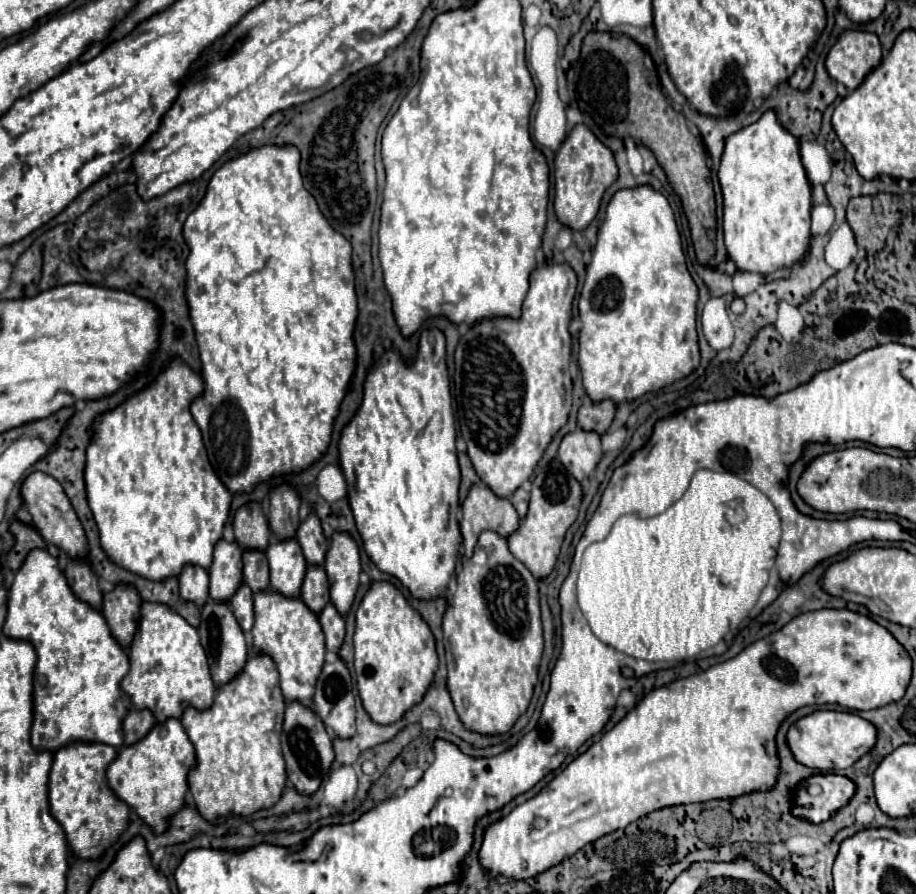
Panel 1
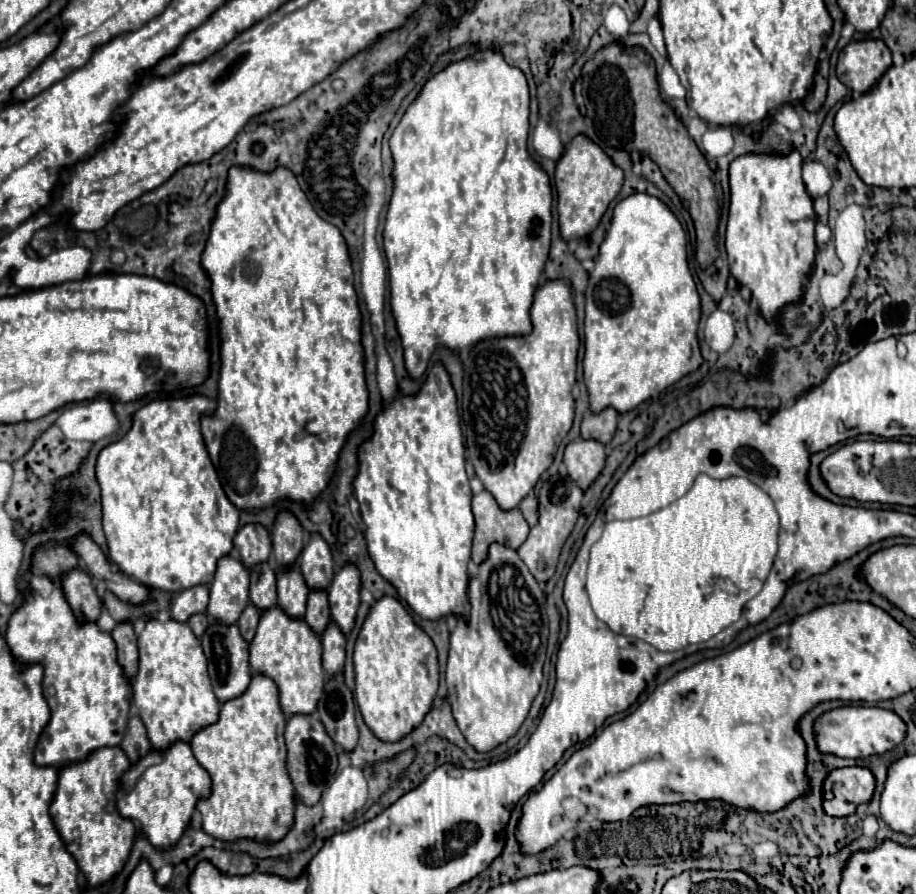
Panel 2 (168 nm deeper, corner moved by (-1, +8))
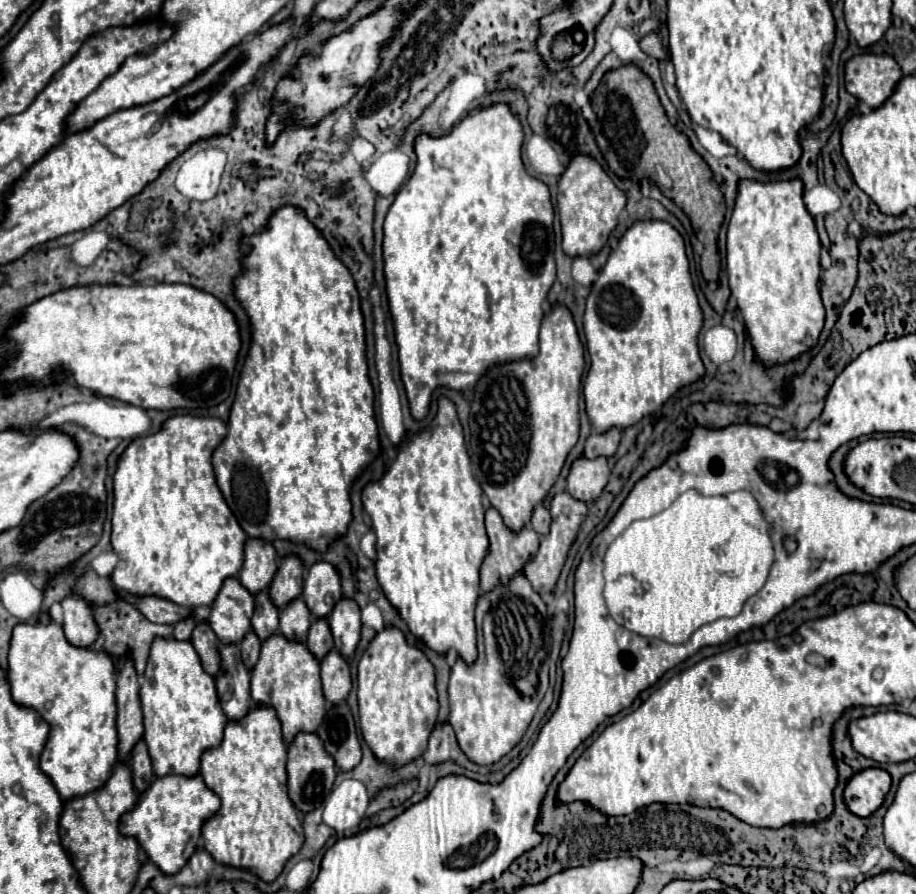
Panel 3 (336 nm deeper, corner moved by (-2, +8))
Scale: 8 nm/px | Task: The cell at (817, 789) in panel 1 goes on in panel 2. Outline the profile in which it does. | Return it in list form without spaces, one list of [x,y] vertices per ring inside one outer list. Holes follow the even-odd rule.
[[[842,767],[830,771],[824,781],[824,813],[834,817],[852,815],[858,803],[870,801],[874,785],[876,779],[866,767]]]

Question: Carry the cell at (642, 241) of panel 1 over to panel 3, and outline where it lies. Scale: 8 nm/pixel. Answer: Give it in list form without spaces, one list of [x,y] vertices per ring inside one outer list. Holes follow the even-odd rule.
[[[637,221],[609,255],[587,297],[583,331],[591,367],[583,383],[583,395],[593,429],[605,433],[611,427],[631,427],[661,409],[661,405],[681,387],[701,379],[705,375],[697,347],[701,327],[703,313],[693,289],[683,237],[665,221]]]

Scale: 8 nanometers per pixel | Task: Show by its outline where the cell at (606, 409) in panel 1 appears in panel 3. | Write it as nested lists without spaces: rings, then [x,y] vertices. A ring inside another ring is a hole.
[[[609,429],[607,433],[591,433],[591,437],[585,441],[585,457],[597,459],[597,457],[613,457],[621,441],[619,429]]]

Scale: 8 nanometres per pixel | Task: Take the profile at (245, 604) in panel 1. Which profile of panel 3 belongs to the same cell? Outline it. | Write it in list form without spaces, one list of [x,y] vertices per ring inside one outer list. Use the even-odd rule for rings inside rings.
[[[249,631],[245,635],[245,639],[239,643],[239,649],[241,649],[241,657],[243,657],[243,663],[245,667],[251,671],[259,659],[259,651],[261,651],[261,641],[257,639],[257,635],[253,631]]]

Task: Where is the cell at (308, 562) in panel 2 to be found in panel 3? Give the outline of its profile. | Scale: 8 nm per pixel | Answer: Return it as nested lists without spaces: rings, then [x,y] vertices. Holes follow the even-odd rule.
[[[325,561],[315,563],[307,571],[307,579],[301,595],[311,615],[315,619],[325,619],[341,597],[343,595],[341,595],[341,583],[337,579],[337,571],[333,571],[333,567]]]

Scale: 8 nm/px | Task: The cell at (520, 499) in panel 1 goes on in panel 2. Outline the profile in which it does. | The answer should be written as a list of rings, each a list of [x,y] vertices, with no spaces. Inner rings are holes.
[[[528,493],[518,507],[520,507],[524,519],[526,519],[530,525],[536,525],[536,519],[538,519],[538,499],[536,499],[536,495],[534,495],[534,493]]]

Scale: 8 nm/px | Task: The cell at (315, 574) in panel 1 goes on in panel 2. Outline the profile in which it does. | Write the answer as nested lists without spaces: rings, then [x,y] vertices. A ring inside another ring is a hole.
[[[312,589],[306,603],[306,623],[316,631],[322,633],[324,627],[330,621],[330,609],[328,609],[328,593],[322,589]]]

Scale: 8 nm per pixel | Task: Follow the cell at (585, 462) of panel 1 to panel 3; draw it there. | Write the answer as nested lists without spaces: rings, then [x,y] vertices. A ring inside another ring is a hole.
[[[605,457],[577,459],[567,477],[567,493],[577,501],[593,505],[609,481],[609,465]]]

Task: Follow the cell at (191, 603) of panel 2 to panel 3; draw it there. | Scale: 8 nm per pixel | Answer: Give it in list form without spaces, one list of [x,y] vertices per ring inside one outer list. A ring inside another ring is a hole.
[[[185,619],[185,623],[177,623],[177,627],[173,631],[173,639],[177,639],[177,641],[189,641],[193,627],[195,627],[193,619]]]

